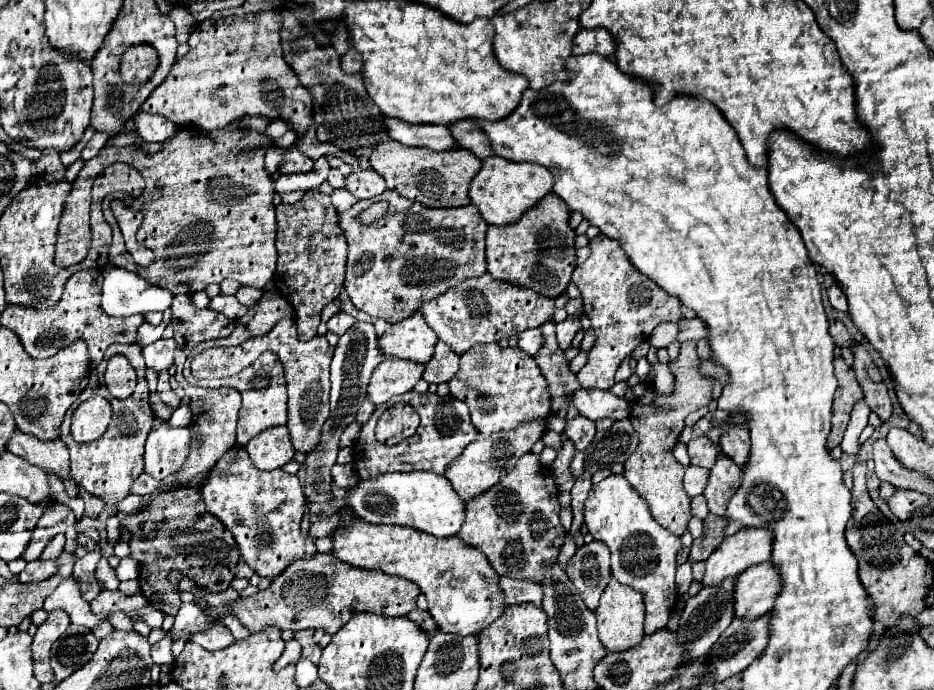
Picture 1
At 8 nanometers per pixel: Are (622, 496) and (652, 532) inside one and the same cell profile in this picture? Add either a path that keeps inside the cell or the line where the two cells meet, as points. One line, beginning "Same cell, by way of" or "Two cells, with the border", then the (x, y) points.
Same cell, by way of (641, 513)

